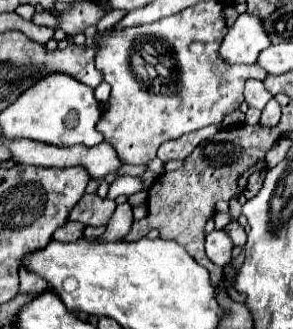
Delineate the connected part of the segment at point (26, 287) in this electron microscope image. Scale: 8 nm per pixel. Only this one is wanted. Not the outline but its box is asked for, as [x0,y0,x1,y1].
[20,270,48,294]

